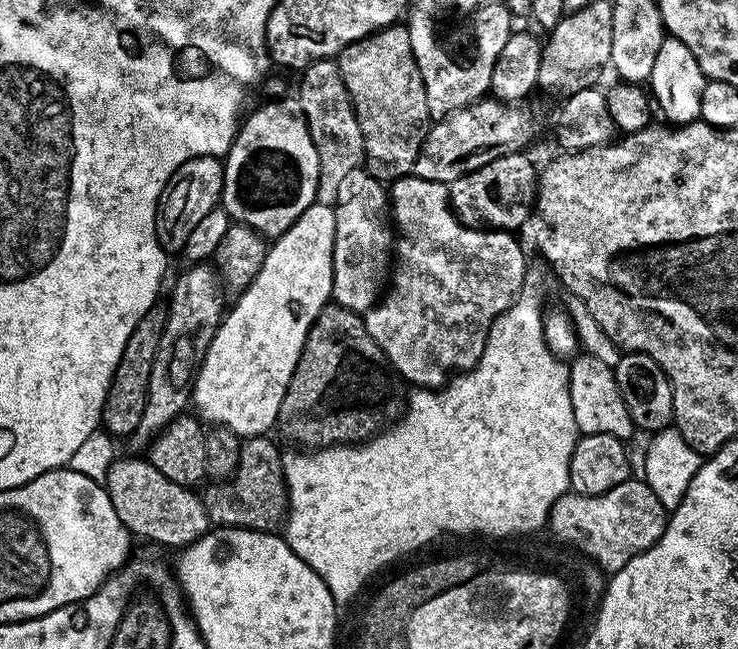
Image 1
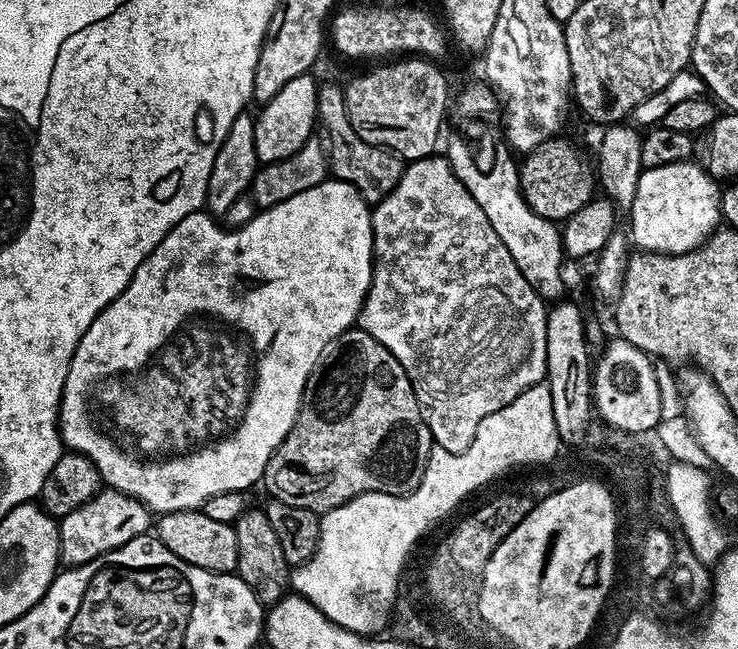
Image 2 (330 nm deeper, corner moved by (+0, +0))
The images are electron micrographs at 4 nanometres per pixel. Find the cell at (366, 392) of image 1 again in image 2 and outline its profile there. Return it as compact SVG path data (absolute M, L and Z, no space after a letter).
M348 326L333 340L328 341L328 347L321 351L320 361L312 366L310 378L304 382L302 402L297 407L294 426L286 434L286 438L280 443L278 450L274 450L262 477L262 488L269 492L267 495L273 500L286 502L286 506L302 506L302 510L314 510L317 514L334 510L338 506L350 502L354 497L367 492L385 492L395 496L407 496L422 482L433 447L432 435L427 422L424 421L424 410L420 407L418 398L414 394L406 370L402 370L402 362L398 362L398 358L394 358L394 354L390 354L390 350L386 350L386 346L382 346L382 342L375 340L363 328Z

